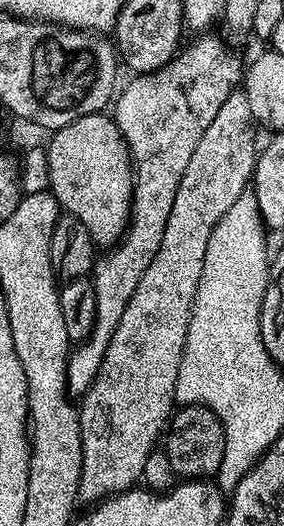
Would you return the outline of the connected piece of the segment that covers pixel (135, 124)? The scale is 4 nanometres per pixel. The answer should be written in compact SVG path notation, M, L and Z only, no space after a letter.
M207 31L196 36L191 46L184 48L164 69L155 73L141 73L132 76L127 86L118 90L113 101L113 119L121 131L131 152L135 170L135 190L131 196L131 217L127 220L127 229L121 240L100 252L95 258L93 280L97 291L97 319L93 323L93 331L85 341L80 341L72 348L67 359L67 392L82 395L97 379L97 371L101 371L101 359L105 359L105 350L109 347L109 339L113 339L113 331L117 331L117 323L121 323L121 315L137 291L137 282L145 275L153 255L157 255L157 247L161 247L161 239L165 235L165 222L169 219L169 211L173 211L173 199L177 195L177 186L181 184L181 175L185 175L185 167L189 167L189 158L201 143L201 135L209 128L209 123L217 115L221 103L229 99L231 93L240 88L245 76L244 62L239 62L233 54L227 53L223 46L222 36L214 37Z

